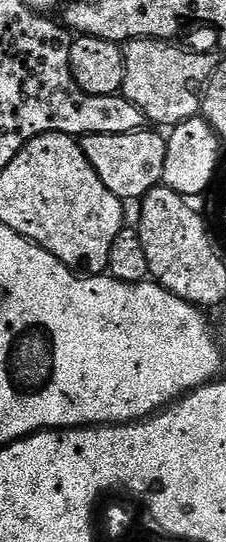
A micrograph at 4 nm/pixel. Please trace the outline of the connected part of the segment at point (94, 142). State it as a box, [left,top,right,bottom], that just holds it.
[79,130,167,202]

